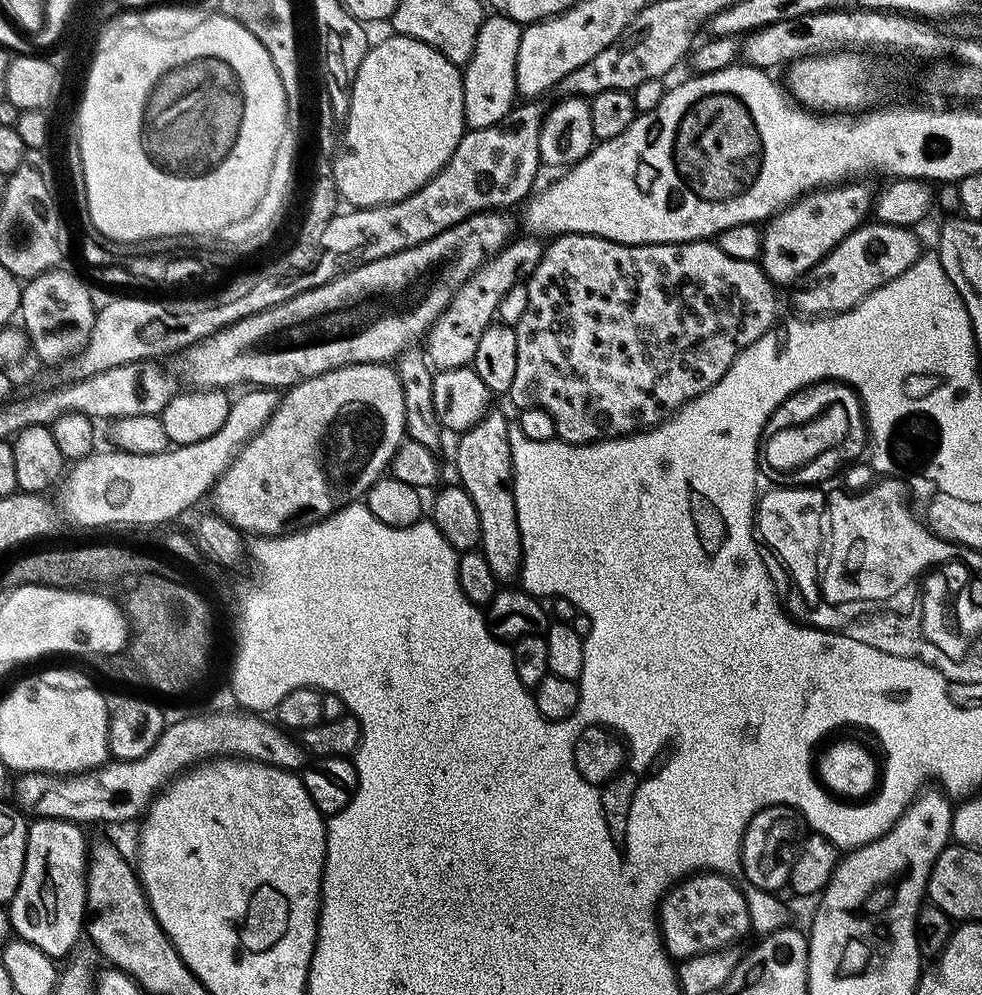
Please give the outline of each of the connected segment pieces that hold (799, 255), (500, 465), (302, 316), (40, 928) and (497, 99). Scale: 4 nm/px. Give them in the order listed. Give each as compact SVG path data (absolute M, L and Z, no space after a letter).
M841 182L805 192L763 225L758 263L773 284L795 285L815 264L822 262L842 238L869 219L874 208L874 192L872 196L871 190L860 183L864 182Z
M490 410L474 427L461 433L456 448L456 470L459 483L471 496L480 520L480 548L494 571L497 581L513 581L520 571L521 530L513 496L513 462L510 454L509 419Z
M504 210L479 212L410 250L402 250L369 264L359 264L335 280L290 298L290 302L282 302L215 332L193 345L186 356L196 360L196 372L206 383L203 385L227 388L244 381L272 390L279 389L279 384L300 384L342 366L395 361L405 348L415 345L416 339L427 333L435 320L447 310L456 291L483 266L485 260L497 255L513 239L512 220L508 215Z
M33 819L28 826L22 882L18 882L18 894L6 905L11 931L53 958L66 955L80 936L82 940L86 928L84 873L88 867L90 840L84 837L84 832L81 825L71 820Z
M485 15L474 42L472 57L463 65L464 123L469 129L494 126L514 107L518 100L516 90L516 63L522 25L505 16Z

